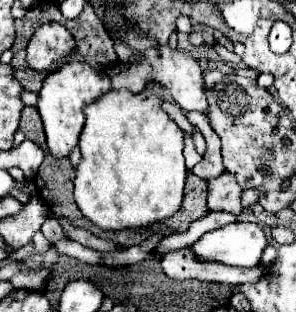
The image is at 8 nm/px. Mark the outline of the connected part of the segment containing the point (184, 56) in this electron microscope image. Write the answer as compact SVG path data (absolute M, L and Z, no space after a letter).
M135 30L123 34L123 40L127 40L127 44L145 56L145 60L141 64L131 64L131 68L127 72L119 72L111 78L111 84L113 84L113 90L131 90L131 92L141 92L145 86L147 86L147 80L155 80L159 84L163 84L165 88L171 90L171 98L179 104L179 108L183 112L189 112L189 110L197 110L201 114L207 116L207 96L203 92L203 68L199 66L199 62L187 54L187 52L181 52L181 50L171 50L169 46L163 46L163 48L155 48L155 42L153 38L149 36L137 36Z

